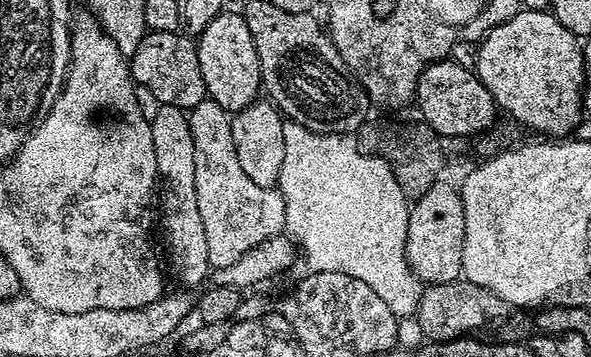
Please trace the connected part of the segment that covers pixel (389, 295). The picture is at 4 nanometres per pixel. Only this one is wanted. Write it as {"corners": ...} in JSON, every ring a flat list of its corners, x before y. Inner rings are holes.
{"corners":[[284,120,283,164,277,190,284,199,286,232,298,242,310,272,336,271,361,279,399,319,414,316,423,285,406,263,405,245,410,210,408,198,403,195,385,160,367,156,361,152,354,138,345,136,343,133,313,132,294,121]]}

